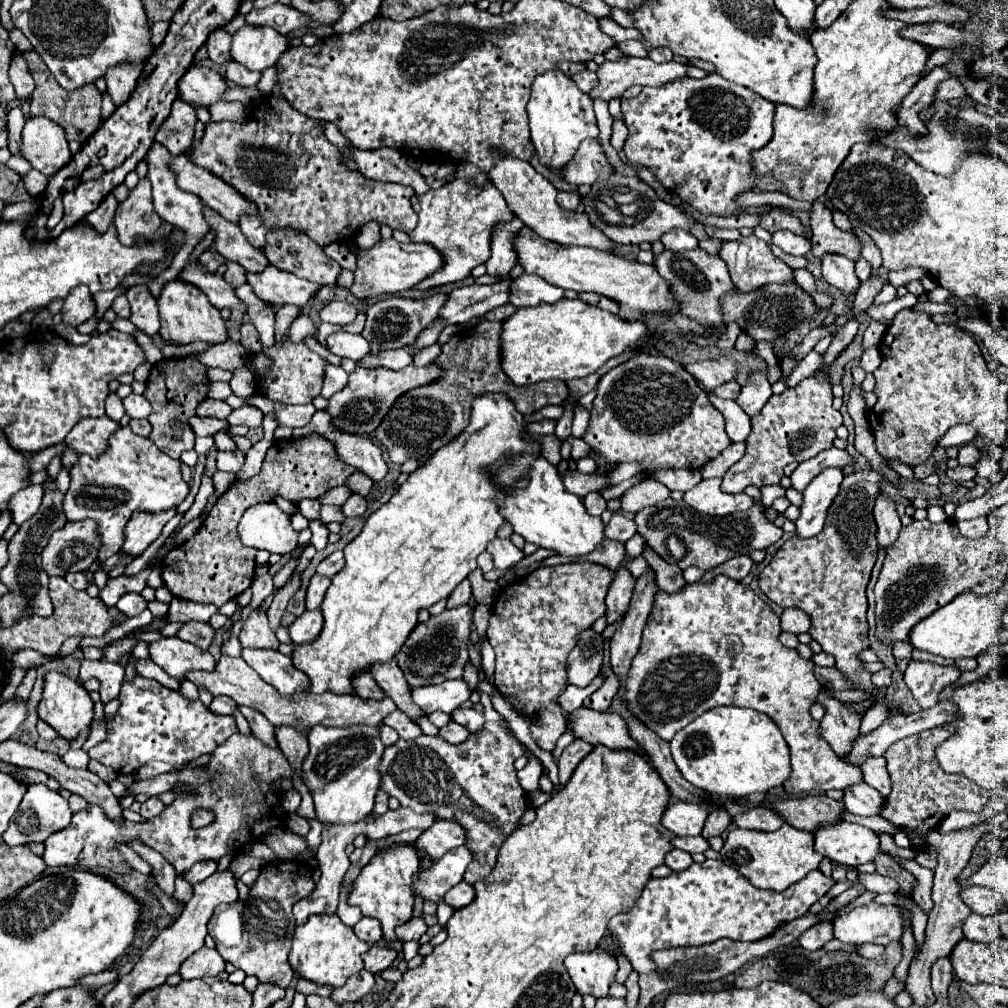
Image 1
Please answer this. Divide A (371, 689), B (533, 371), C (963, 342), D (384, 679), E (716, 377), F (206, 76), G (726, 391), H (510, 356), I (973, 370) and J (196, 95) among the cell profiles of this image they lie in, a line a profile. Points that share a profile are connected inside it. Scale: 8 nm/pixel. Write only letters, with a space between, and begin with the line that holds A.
A
B H
C I
D
E
F J
G

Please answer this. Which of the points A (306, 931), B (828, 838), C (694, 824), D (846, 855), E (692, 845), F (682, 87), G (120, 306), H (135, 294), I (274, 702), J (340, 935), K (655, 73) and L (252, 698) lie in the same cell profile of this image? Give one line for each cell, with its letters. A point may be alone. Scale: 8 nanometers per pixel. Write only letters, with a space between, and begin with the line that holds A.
A J
B D
C
E
F
G
H
I L
K

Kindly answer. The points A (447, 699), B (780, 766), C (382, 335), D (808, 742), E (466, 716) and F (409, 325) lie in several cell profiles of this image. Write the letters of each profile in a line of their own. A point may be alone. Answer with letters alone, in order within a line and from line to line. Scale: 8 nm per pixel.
A
B
C F
D
E

